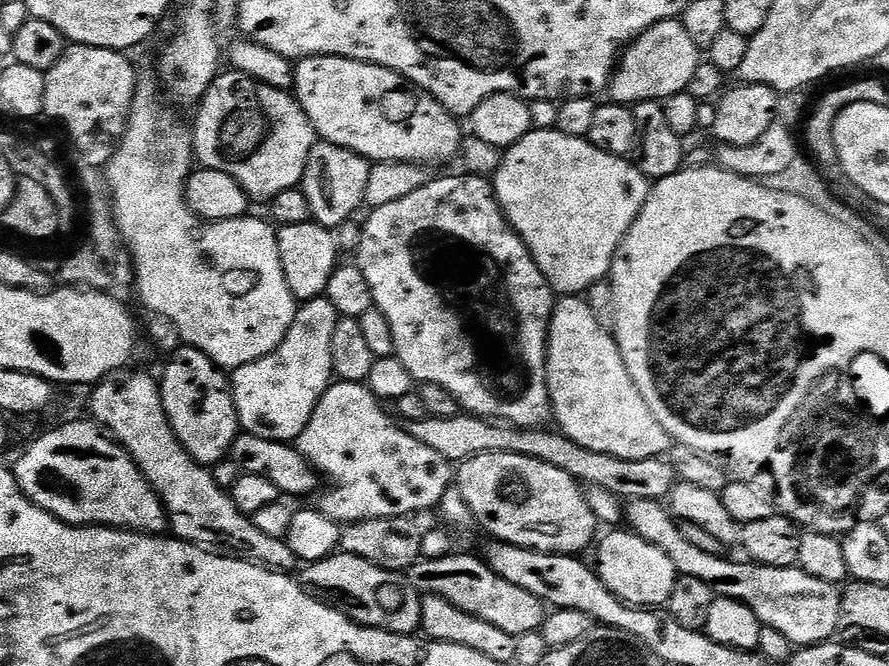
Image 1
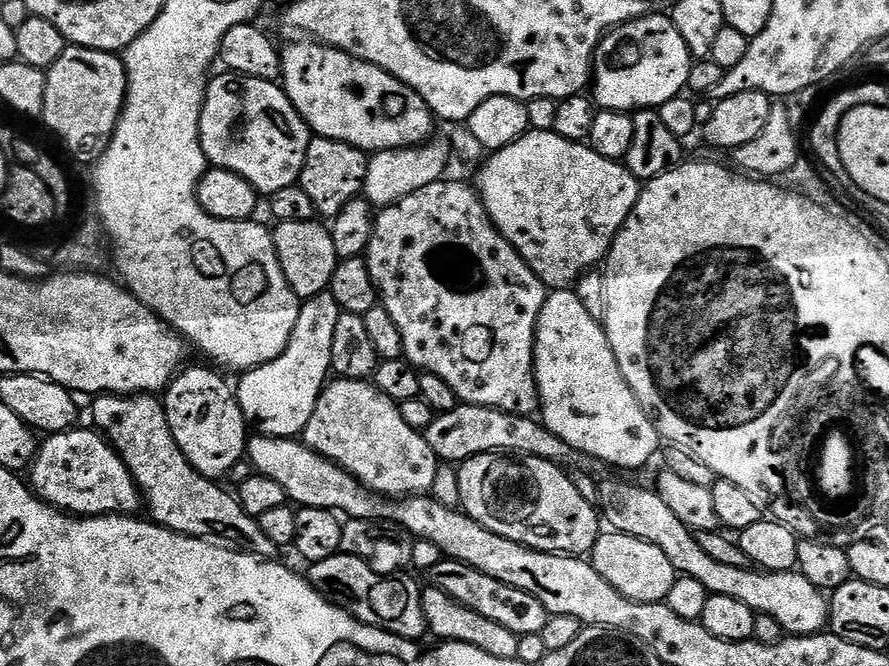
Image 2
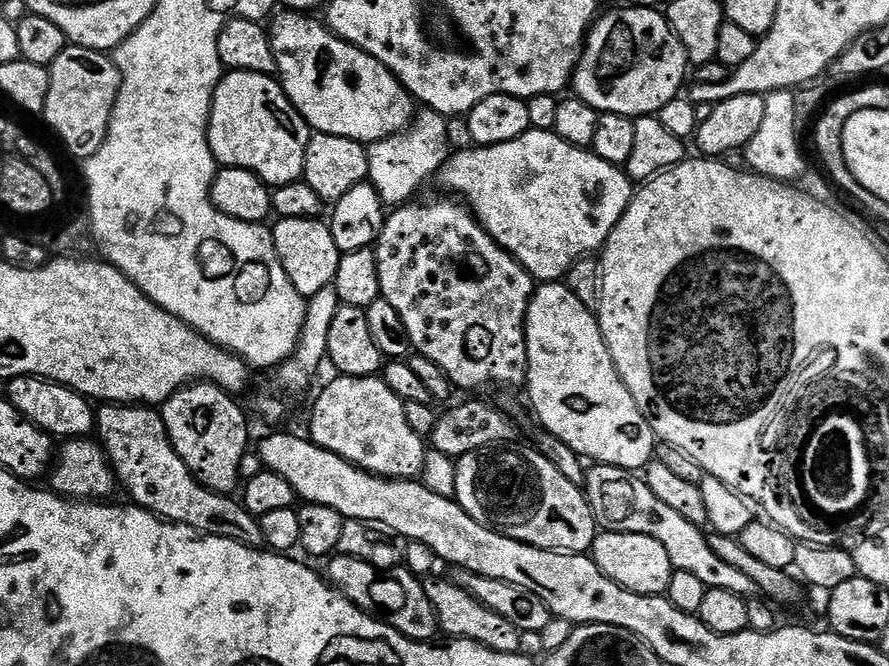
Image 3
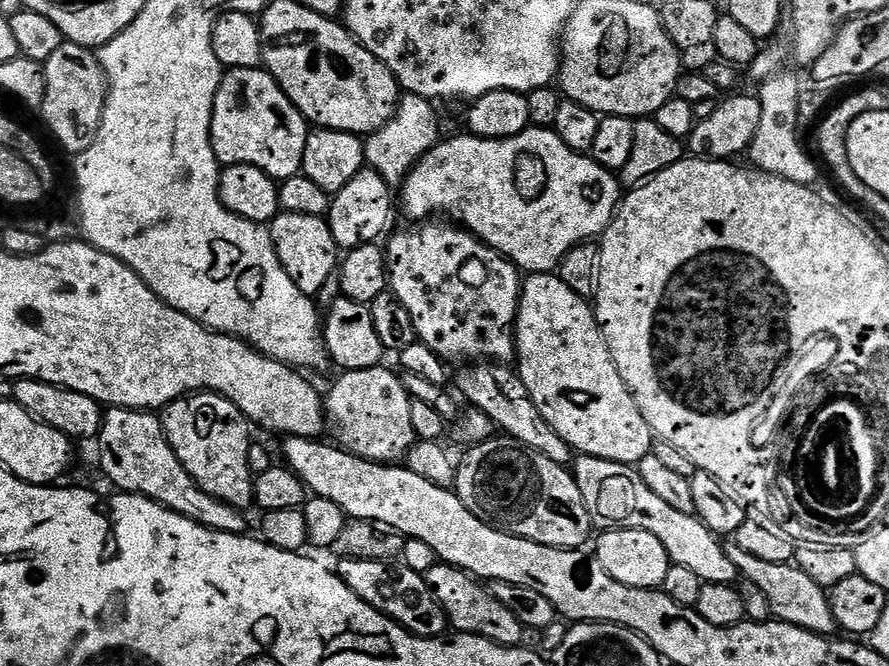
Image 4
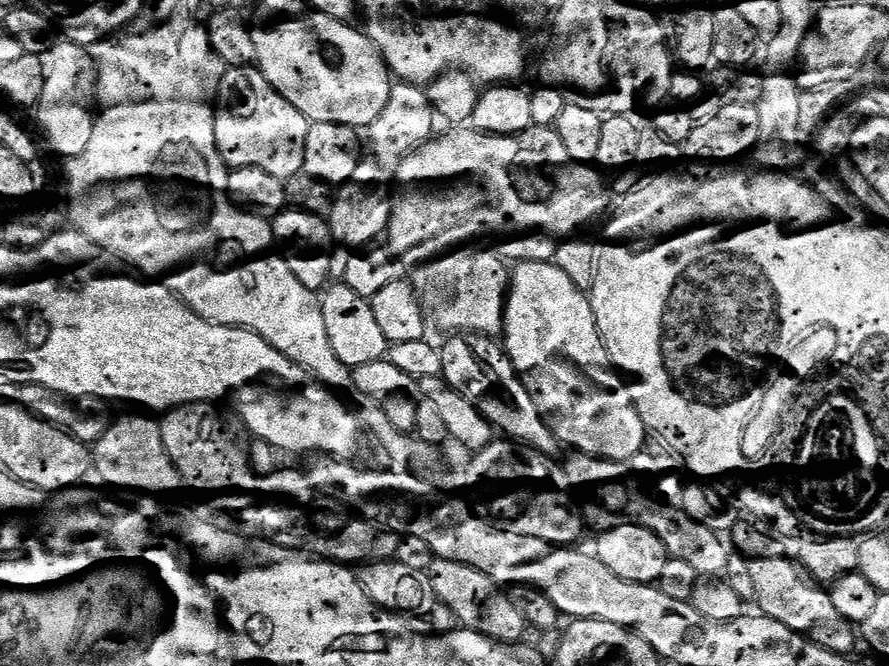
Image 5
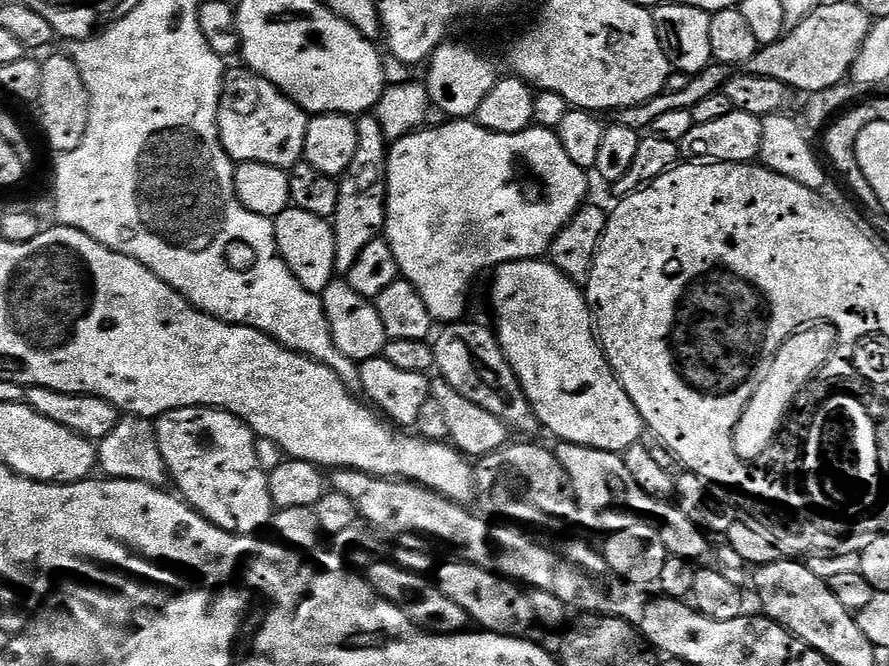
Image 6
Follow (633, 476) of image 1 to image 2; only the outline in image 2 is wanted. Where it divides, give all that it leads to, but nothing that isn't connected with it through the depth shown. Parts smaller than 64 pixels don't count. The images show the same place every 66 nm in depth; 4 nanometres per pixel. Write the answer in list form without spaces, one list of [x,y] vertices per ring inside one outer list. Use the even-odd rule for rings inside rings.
[[[460,402],[454,410],[433,415],[430,426],[424,429],[423,433],[436,457],[452,466],[487,452],[537,456],[561,466],[571,465],[571,460],[574,459],[572,447],[562,442],[562,438],[558,438],[539,419],[532,416],[515,416],[478,404]]]

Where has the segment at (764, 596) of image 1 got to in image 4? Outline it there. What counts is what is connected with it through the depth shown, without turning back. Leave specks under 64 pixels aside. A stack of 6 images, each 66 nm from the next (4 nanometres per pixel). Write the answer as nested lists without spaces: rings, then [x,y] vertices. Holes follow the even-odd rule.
[[[580,454],[574,460],[574,475],[578,490],[582,490],[582,502],[586,502],[586,510],[597,529],[646,530],[654,534],[662,546],[666,546],[666,554],[672,564],[686,566],[686,570],[698,574],[705,584],[737,583],[736,567],[734,562],[730,562],[721,537],[710,531],[699,516],[682,514],[682,510],[674,510],[674,506],[662,502],[662,498],[658,498],[658,494],[651,492],[646,482],[642,482],[639,471],[633,465]]]

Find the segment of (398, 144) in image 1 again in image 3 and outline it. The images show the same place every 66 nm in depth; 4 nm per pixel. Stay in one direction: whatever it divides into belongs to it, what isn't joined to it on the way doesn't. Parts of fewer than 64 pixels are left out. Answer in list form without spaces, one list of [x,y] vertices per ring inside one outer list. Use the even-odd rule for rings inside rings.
[[[287,10],[279,14],[281,16],[270,24],[270,35],[280,86],[313,132],[338,134],[338,138],[350,138],[367,146],[408,131],[418,112],[417,101],[405,90],[398,77],[378,62],[378,58],[363,52],[357,44],[336,36],[328,29],[327,23],[312,20],[316,18],[311,15]]]

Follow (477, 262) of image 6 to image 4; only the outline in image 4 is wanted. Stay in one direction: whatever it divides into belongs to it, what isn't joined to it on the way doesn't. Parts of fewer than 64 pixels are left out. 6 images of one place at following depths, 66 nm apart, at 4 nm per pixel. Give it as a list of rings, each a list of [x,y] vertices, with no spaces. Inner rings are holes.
[[[535,126],[511,140],[483,140],[471,134],[441,139],[408,173],[403,190],[409,221],[424,222],[435,217],[435,212],[448,212],[449,221],[463,226],[528,274],[555,273],[571,248],[603,237],[622,199],[622,185],[613,173],[591,155],[570,150],[552,128]]]

